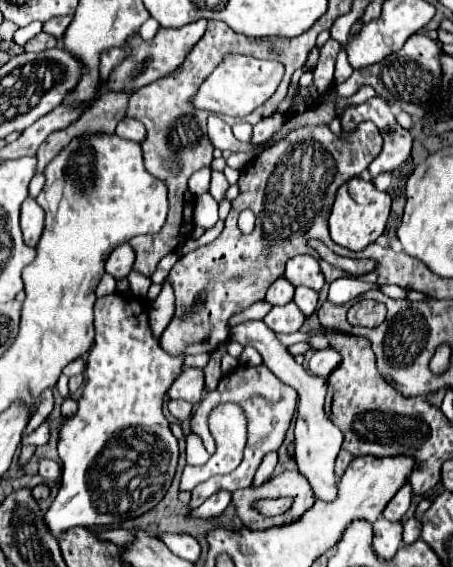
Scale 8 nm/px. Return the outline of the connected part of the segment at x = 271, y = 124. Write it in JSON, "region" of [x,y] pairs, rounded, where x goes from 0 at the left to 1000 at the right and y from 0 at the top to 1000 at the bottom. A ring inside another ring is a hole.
{"region":[[[603,201],[603,205],[594,205],[594,208],[576,212],[572,219],[563,219],[563,222],[558,222],[554,254],[563,254],[563,257],[567,257],[567,254],[576,254],[576,250],[594,247],[603,236],[611,236],[611,233],[620,229],[625,215],[629,215],[629,205],[625,205],[625,201]]]}

